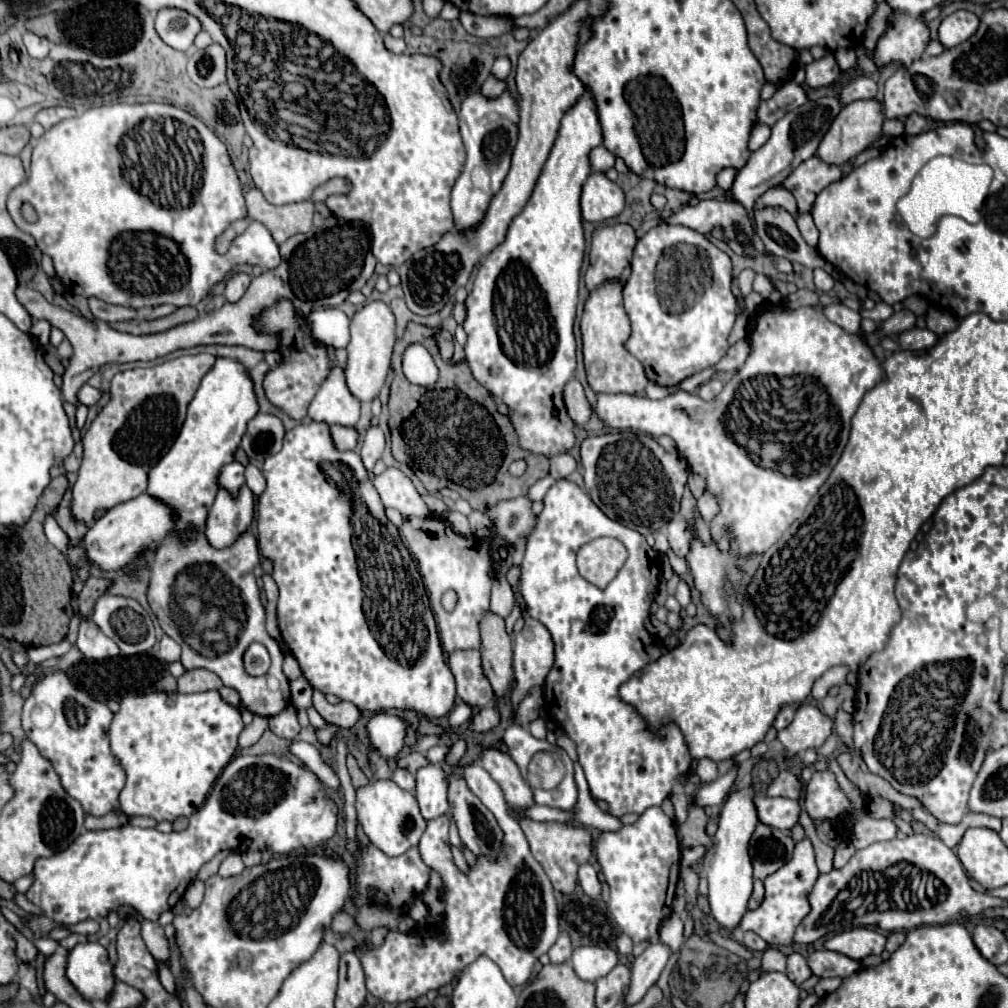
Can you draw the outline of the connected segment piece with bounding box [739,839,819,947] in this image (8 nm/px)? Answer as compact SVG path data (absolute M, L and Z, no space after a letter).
M803 839L795 845L795 853L783 869L769 875L765 883L765 899L755 911L747 911L739 923L741 931L755 931L761 939L765 939L771 947L777 945L791 945L793 943L793 931L801 923L801 919L809 913L809 901L807 895L811 891L811 885L815 883L815 877L819 875L813 855L813 845L809 839Z

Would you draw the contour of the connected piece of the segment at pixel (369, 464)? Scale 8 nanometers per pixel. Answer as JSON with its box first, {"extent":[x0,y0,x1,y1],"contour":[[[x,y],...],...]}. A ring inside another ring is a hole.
{"extent":[361,425,385,471],"contour":[[[377,425],[369,427],[365,441],[363,441],[363,447],[361,447],[361,459],[369,471],[373,469],[375,461],[383,455],[383,449],[385,449],[385,433]]]}

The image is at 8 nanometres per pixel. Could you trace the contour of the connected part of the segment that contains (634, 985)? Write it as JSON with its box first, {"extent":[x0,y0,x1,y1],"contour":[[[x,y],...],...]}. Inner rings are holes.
{"extent":[627,943,671,1005],"contour":[[[653,943],[635,959],[631,967],[633,975],[631,975],[631,989],[627,995],[627,1005],[633,1005],[643,999],[645,991],[659,979],[669,955],[671,955],[669,945]]]}

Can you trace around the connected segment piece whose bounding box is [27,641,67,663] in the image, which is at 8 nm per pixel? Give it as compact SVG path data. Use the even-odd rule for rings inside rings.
M65 641L59 643L59 645L49 645L49 647L31 647L31 649L27 651L27 655L31 657L33 663L43 663L43 661L47 661L47 659L51 659L51 657L57 657L57 655L61 655L61 653L67 651L67 643L65 643Z

